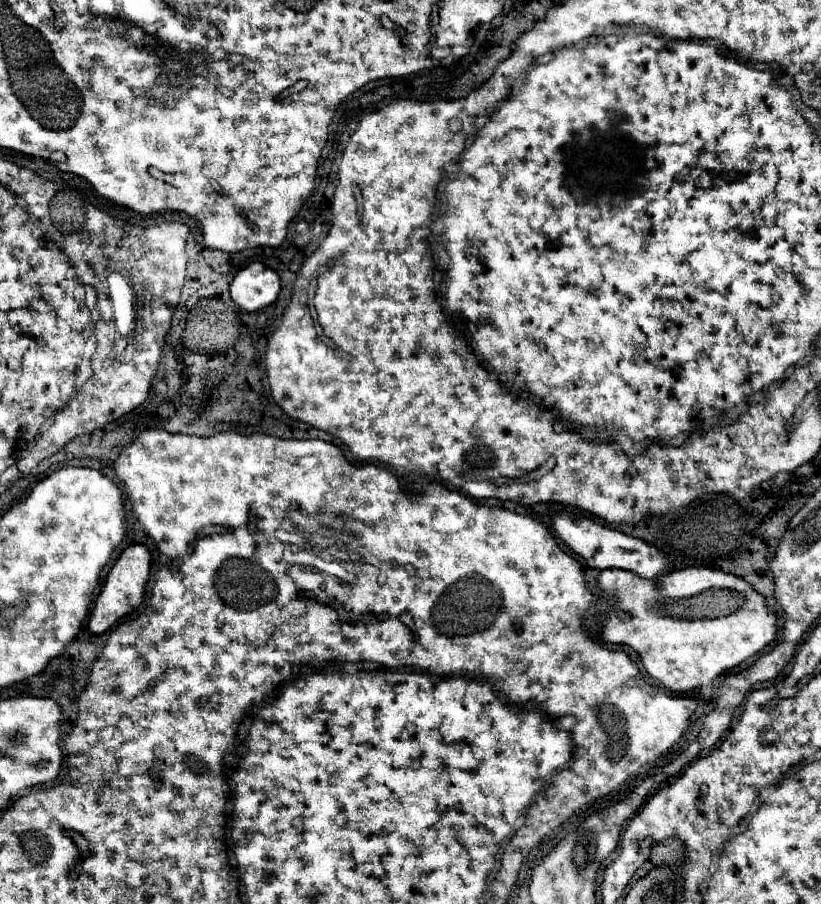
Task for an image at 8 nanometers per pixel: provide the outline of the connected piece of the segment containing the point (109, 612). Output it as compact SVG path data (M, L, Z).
M138 544L128 546L122 552L122 556L116 560L112 570L108 572L106 586L102 588L102 594L96 600L96 606L94 606L90 622L88 622L90 632L102 634L108 628L112 628L122 616L126 616L128 610L138 608L142 604L142 598L144 598L144 588L146 588L148 576L150 576L150 552L146 552L146 546L142 546L142 544L140 546Z

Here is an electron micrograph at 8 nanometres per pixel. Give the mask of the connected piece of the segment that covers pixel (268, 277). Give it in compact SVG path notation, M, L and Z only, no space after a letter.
M254 262L240 270L230 284L232 300L246 312L256 312L270 306L276 300L278 292L278 274L262 262Z

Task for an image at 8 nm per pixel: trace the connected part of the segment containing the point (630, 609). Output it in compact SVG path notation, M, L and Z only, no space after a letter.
M684 568L664 578L640 578L624 570L604 570L598 580L600 588L616 598L616 610L608 616L602 638L610 644L626 644L640 654L646 672L660 680L672 692L690 692L702 688L716 676L746 662L776 638L776 614L768 610L766 600L744 578L712 568Z

